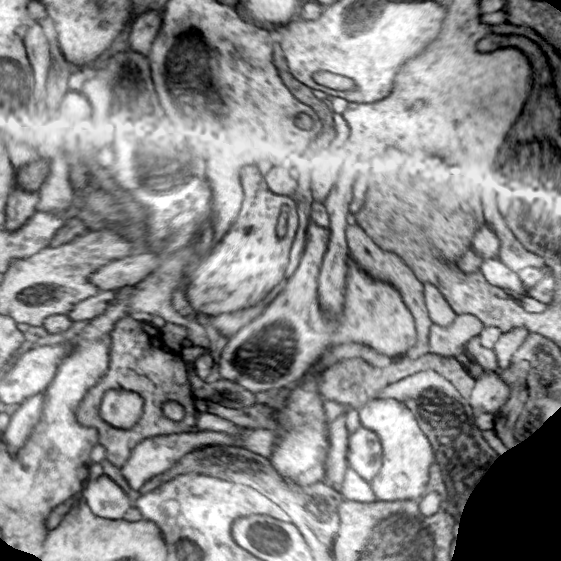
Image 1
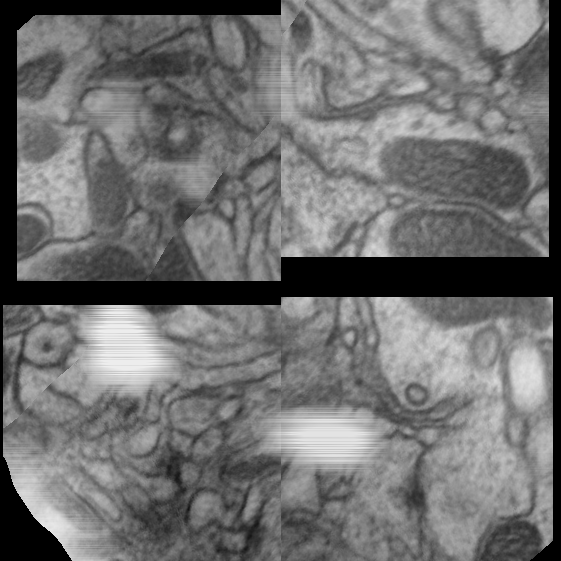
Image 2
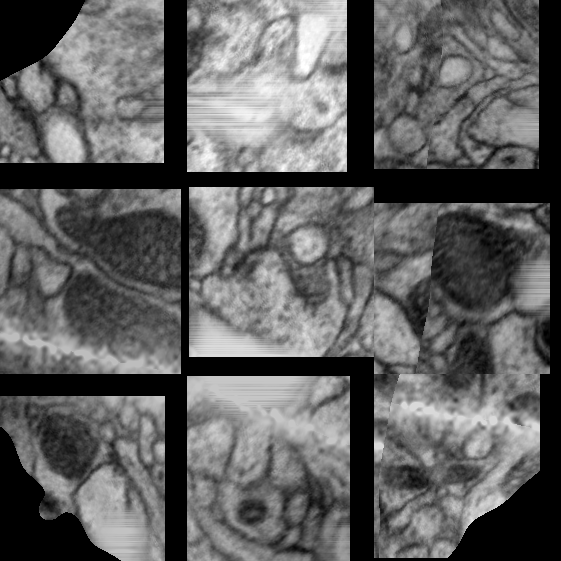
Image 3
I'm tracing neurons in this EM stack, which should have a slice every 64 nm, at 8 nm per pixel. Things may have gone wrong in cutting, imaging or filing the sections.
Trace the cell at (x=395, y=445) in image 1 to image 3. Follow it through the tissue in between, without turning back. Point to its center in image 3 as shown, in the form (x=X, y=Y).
(x=506, y=124)

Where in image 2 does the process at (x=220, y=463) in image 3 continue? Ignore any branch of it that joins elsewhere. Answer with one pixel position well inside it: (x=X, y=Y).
(x=341, y=94)

